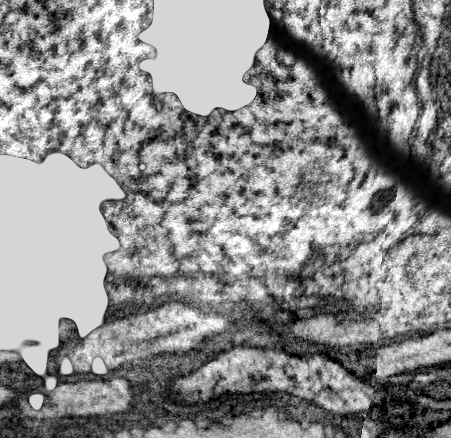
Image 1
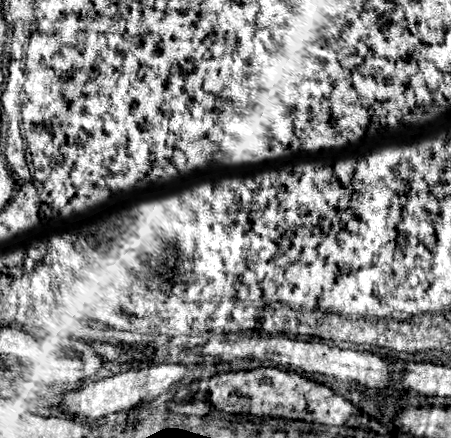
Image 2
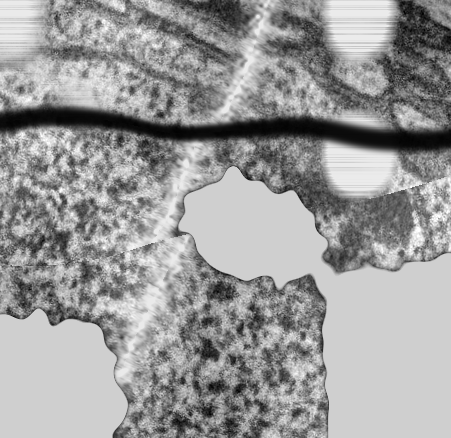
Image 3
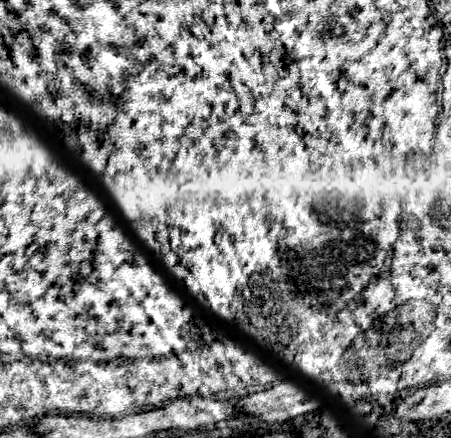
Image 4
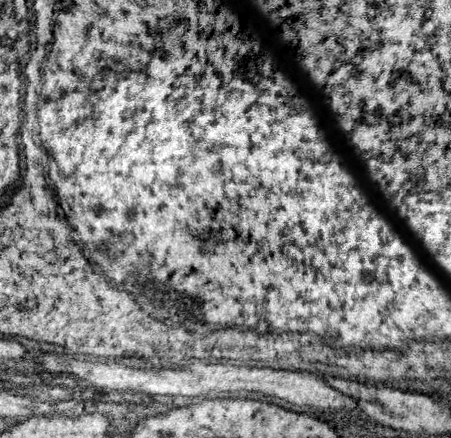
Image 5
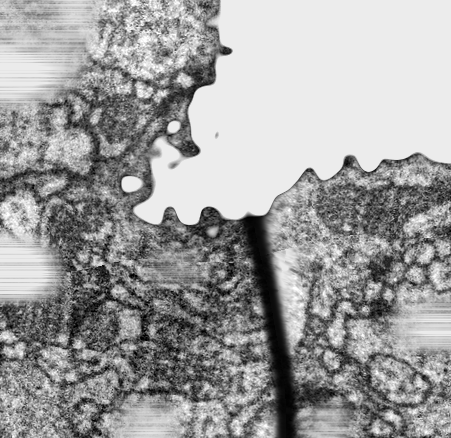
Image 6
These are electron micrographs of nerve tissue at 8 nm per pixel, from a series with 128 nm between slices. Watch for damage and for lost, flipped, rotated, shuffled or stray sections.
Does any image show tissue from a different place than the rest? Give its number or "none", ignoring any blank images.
6

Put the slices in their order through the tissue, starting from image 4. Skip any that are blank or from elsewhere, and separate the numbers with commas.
4, 3, 2, 5, 1

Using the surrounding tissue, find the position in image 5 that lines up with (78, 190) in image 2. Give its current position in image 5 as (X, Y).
(83, 159)

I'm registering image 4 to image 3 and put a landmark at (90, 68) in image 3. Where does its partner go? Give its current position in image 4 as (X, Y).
(53, 352)

